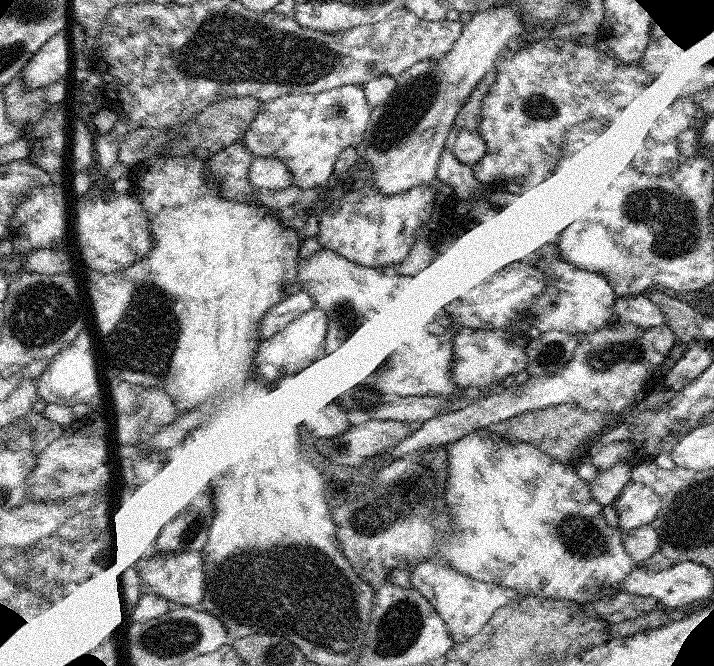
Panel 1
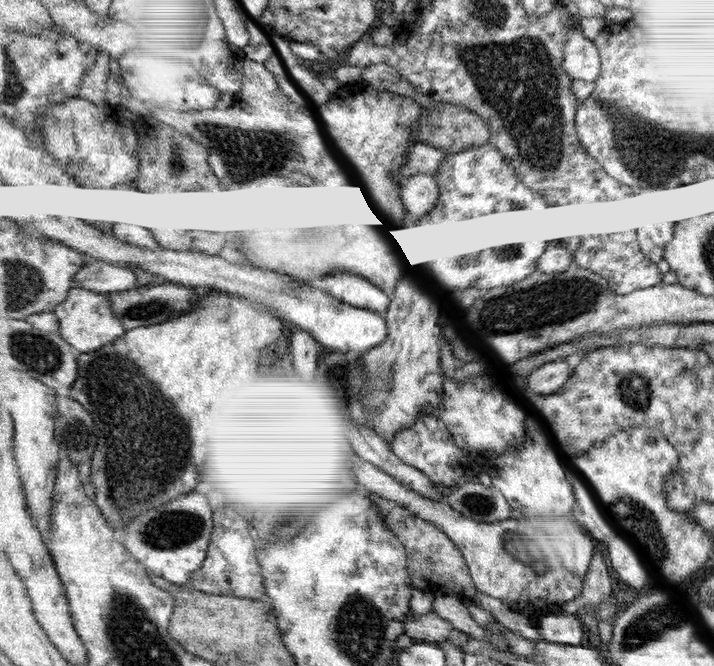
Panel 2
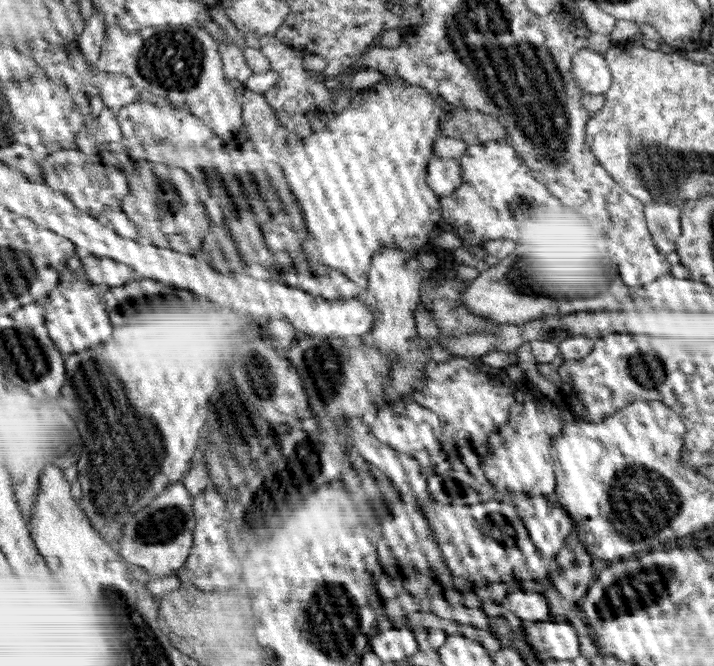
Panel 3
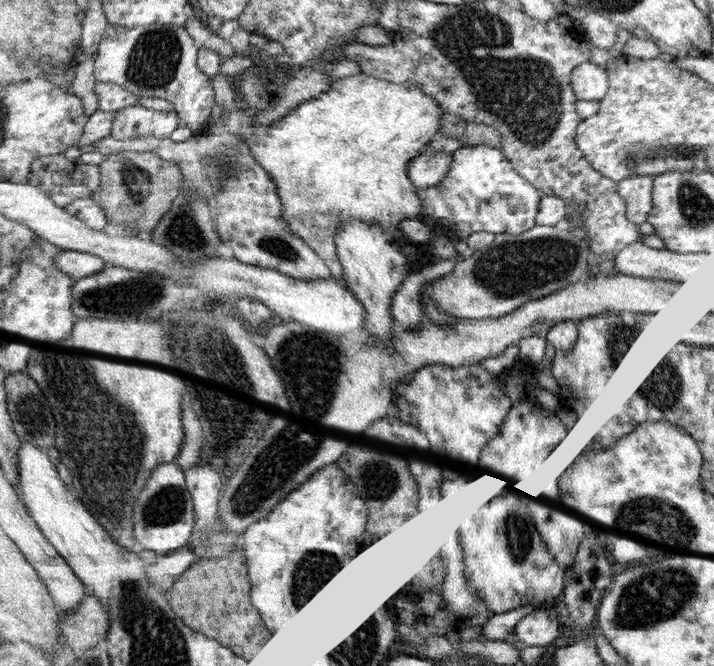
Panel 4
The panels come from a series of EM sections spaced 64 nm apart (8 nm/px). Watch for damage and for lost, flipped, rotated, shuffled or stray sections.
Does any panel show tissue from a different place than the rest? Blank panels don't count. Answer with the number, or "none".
none

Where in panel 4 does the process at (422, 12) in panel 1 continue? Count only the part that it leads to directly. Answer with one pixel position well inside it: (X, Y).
(638, 188)

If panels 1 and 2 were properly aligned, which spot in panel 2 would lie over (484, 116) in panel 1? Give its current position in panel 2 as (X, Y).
(589, 363)

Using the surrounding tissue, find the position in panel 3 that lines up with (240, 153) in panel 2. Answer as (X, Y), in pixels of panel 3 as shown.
(230, 194)

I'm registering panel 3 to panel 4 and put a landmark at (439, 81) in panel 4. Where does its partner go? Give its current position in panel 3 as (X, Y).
(446, 72)

